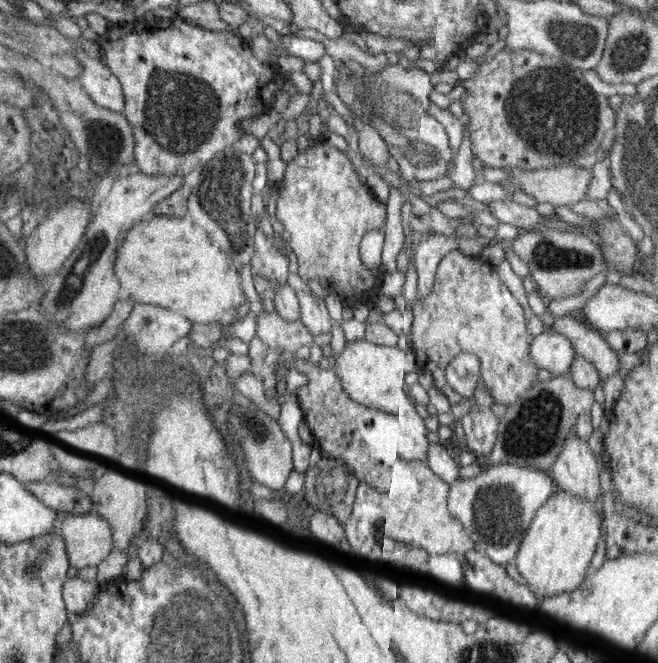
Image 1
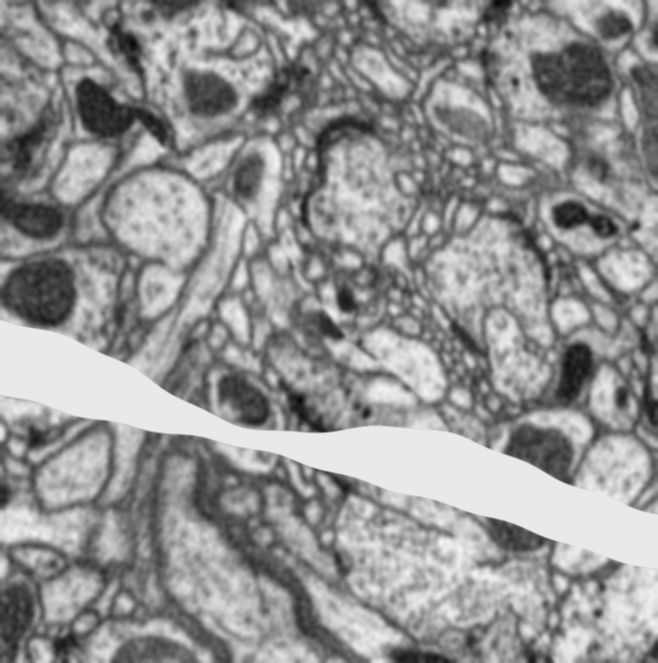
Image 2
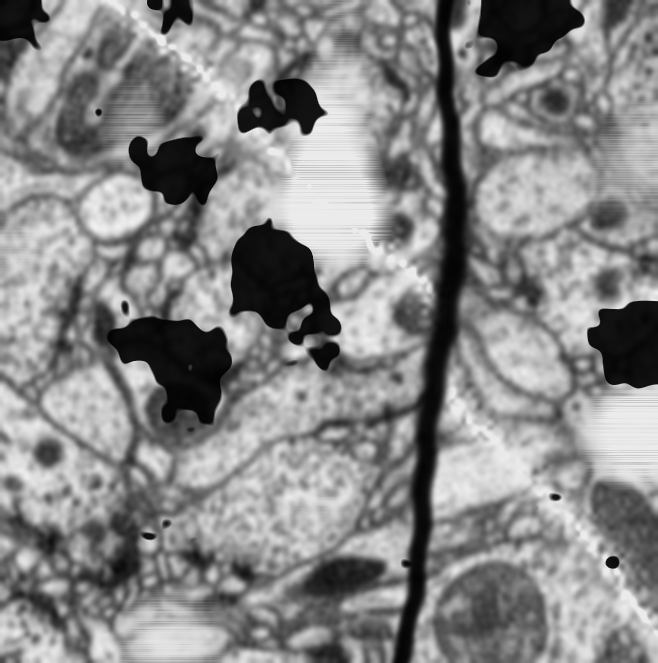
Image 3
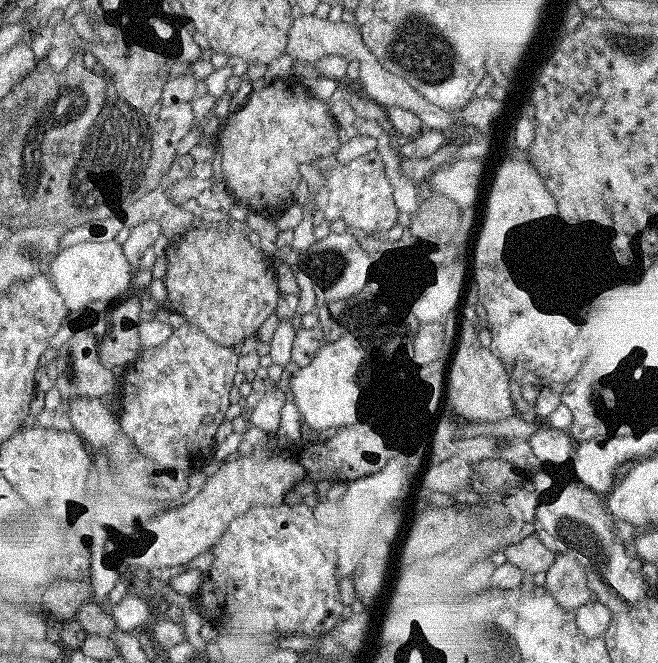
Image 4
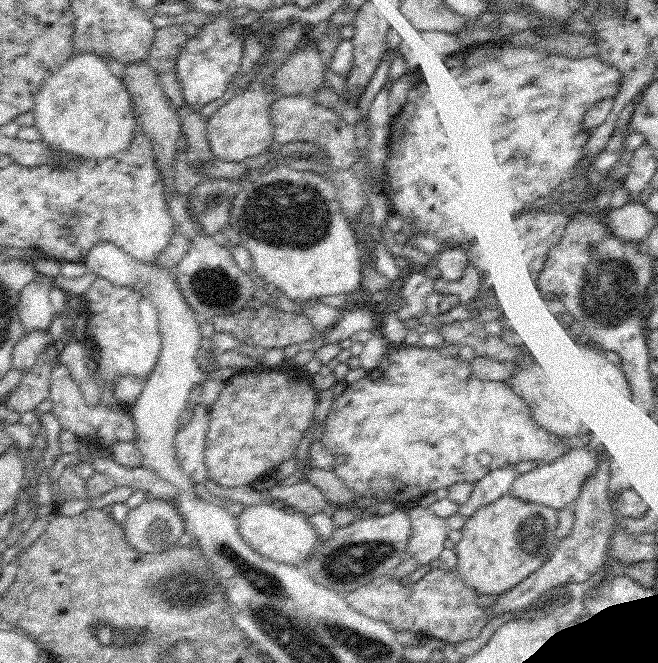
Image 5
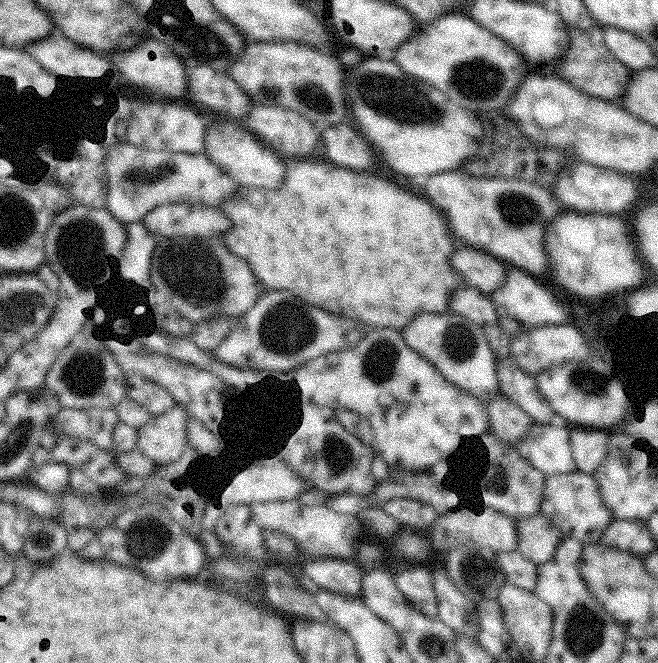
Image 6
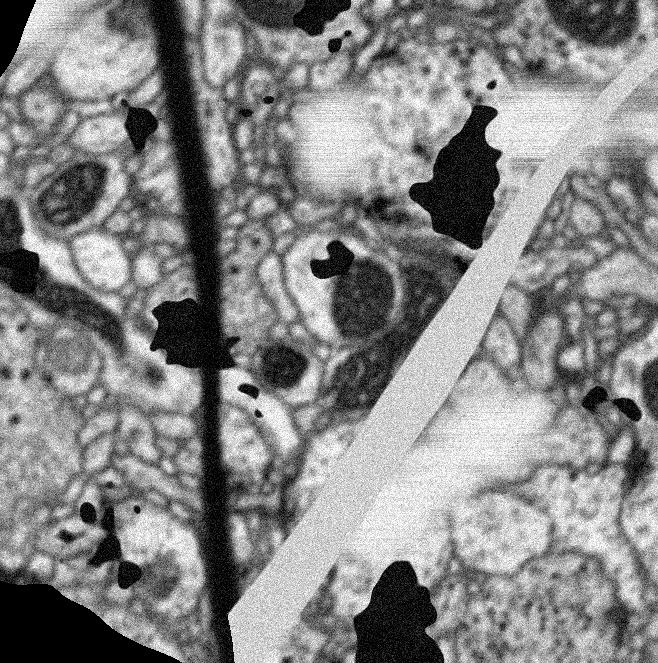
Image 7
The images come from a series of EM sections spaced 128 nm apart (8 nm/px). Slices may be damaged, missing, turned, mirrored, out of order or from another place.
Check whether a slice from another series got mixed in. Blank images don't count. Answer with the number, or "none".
6

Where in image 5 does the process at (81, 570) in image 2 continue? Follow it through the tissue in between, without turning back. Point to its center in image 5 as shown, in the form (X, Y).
(421, 9)

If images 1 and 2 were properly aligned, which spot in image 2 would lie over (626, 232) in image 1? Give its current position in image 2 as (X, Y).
(650, 206)

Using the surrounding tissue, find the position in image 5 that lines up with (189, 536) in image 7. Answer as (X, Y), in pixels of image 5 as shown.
(0, 424)

